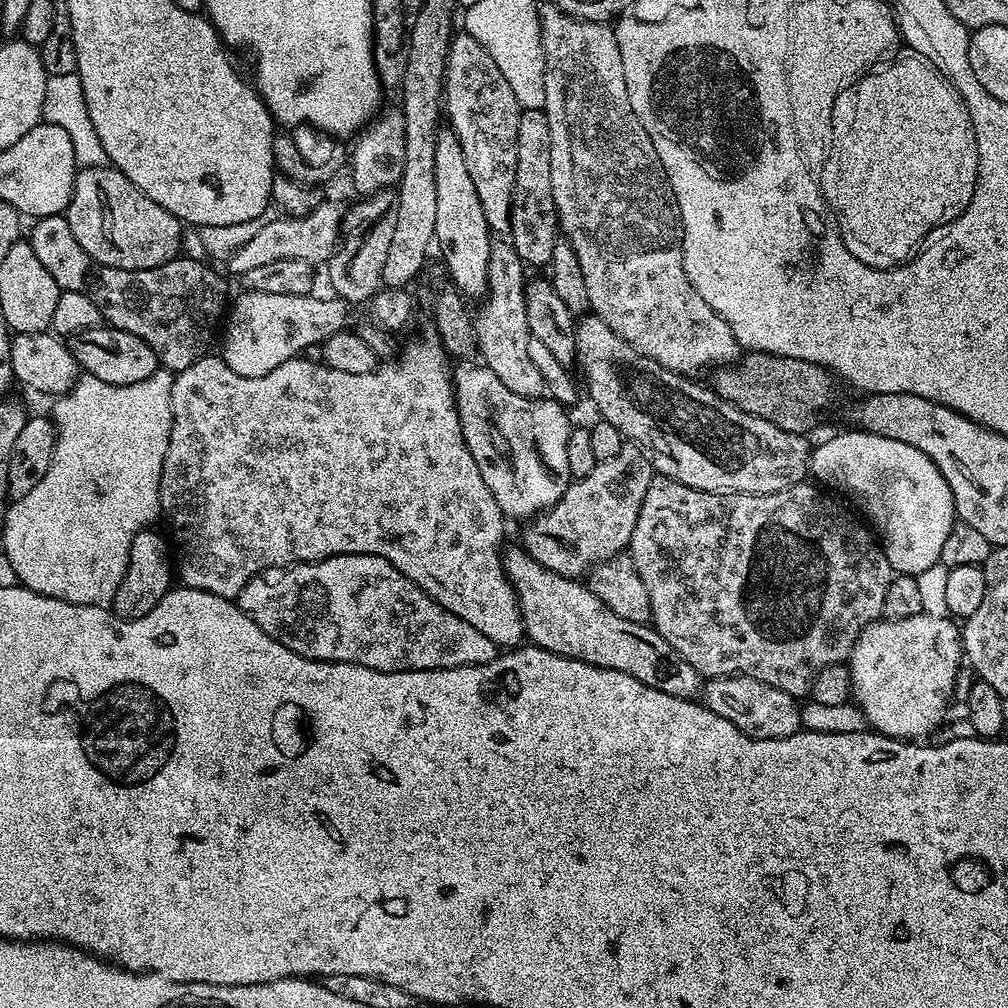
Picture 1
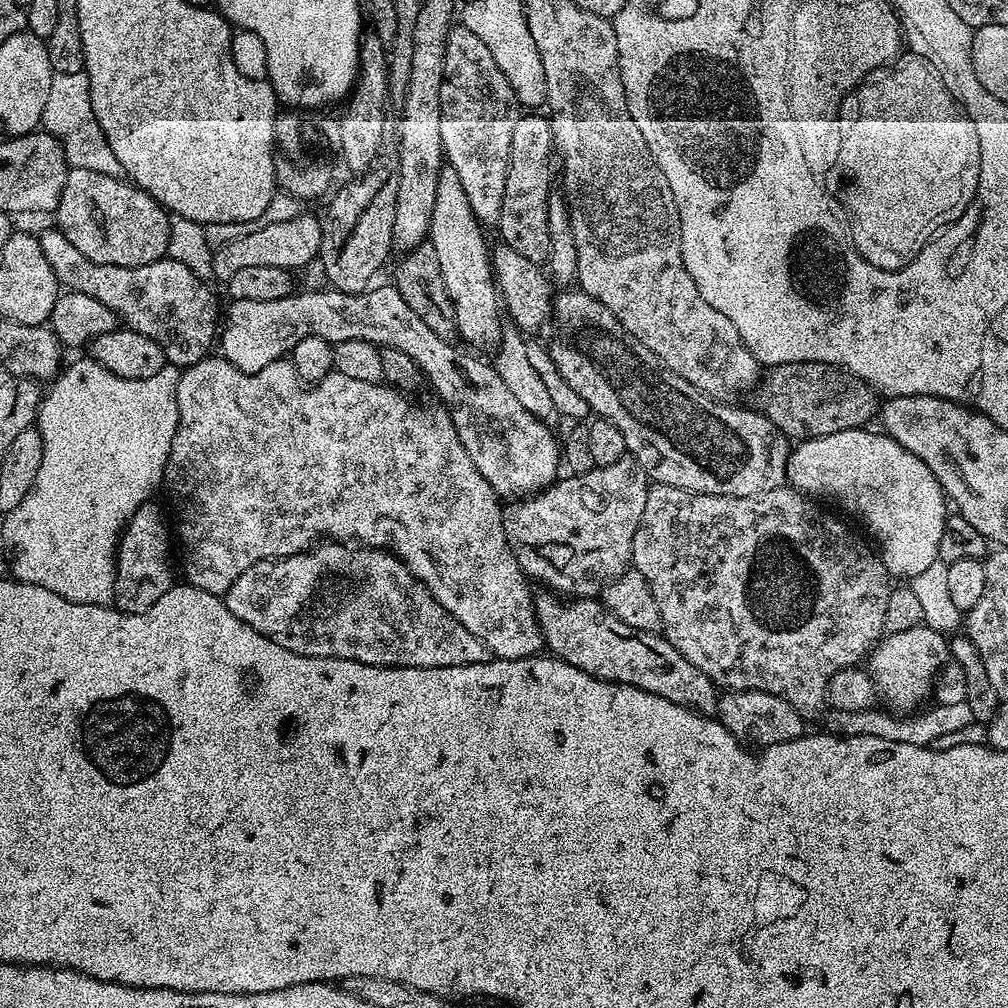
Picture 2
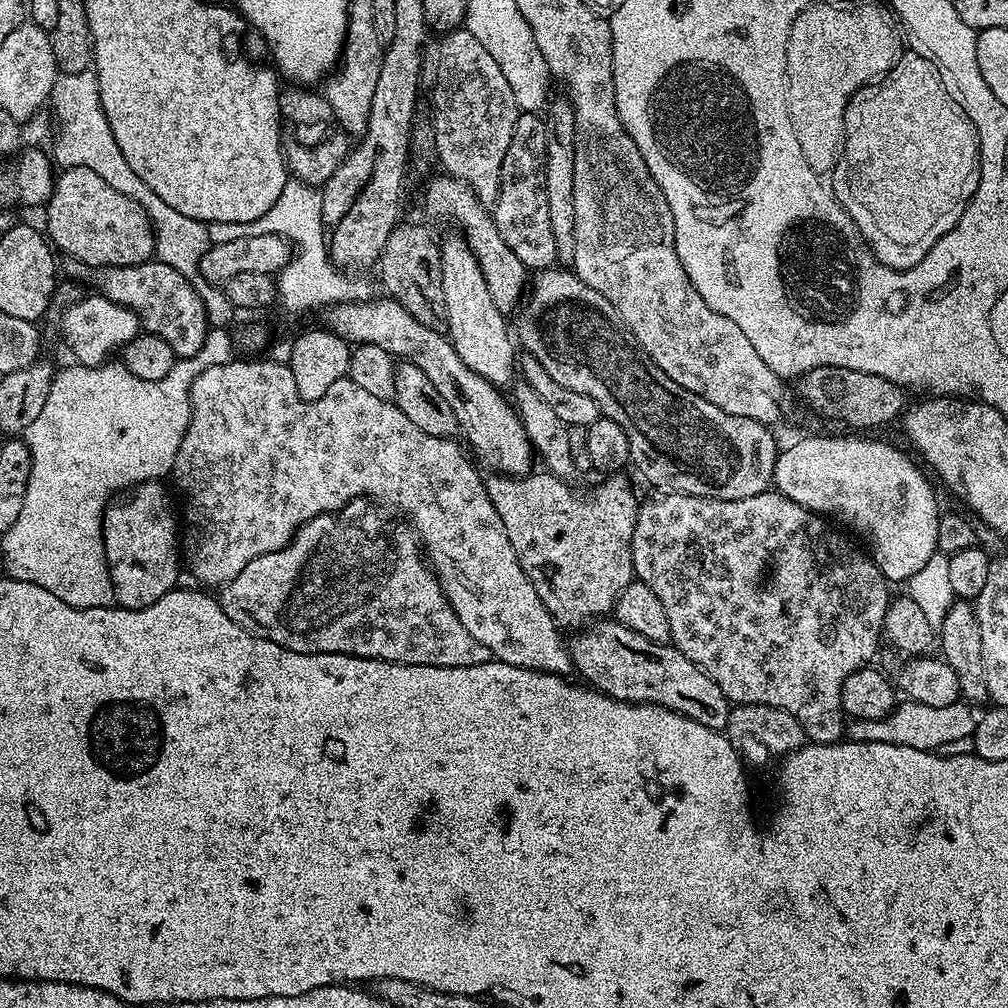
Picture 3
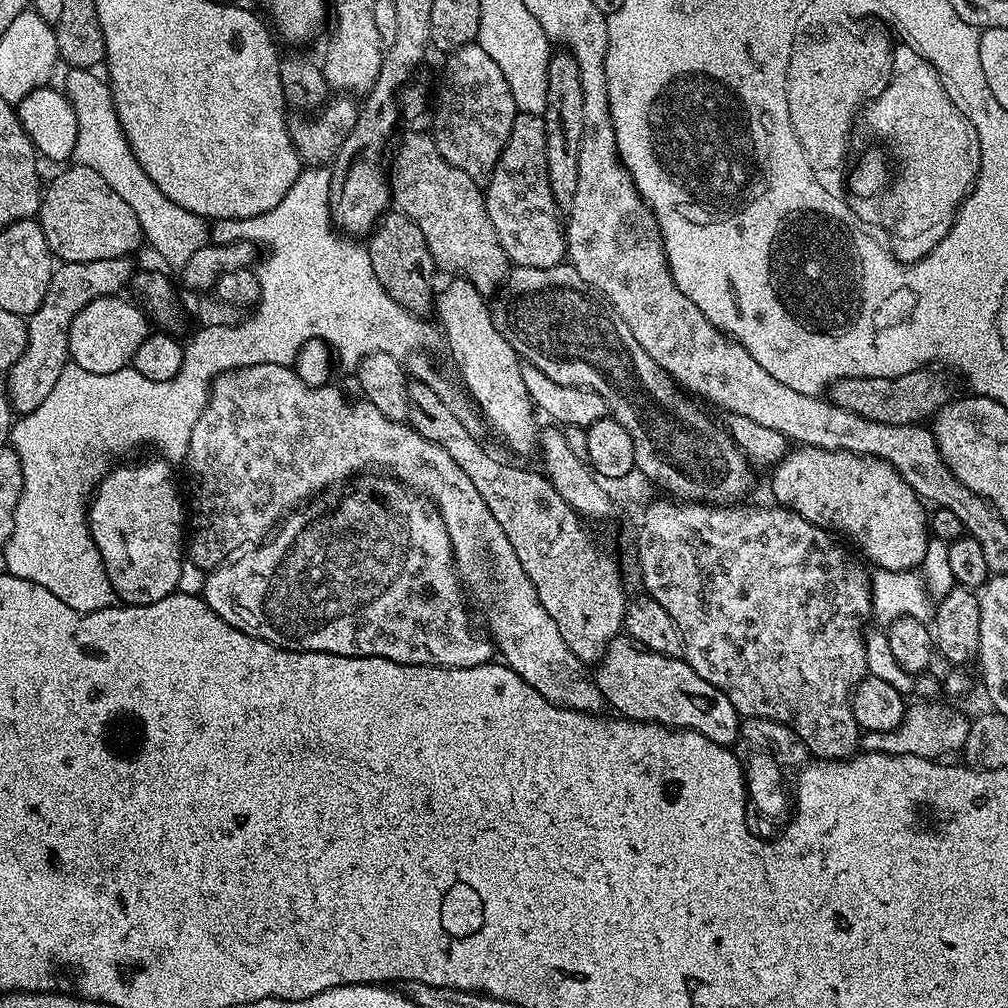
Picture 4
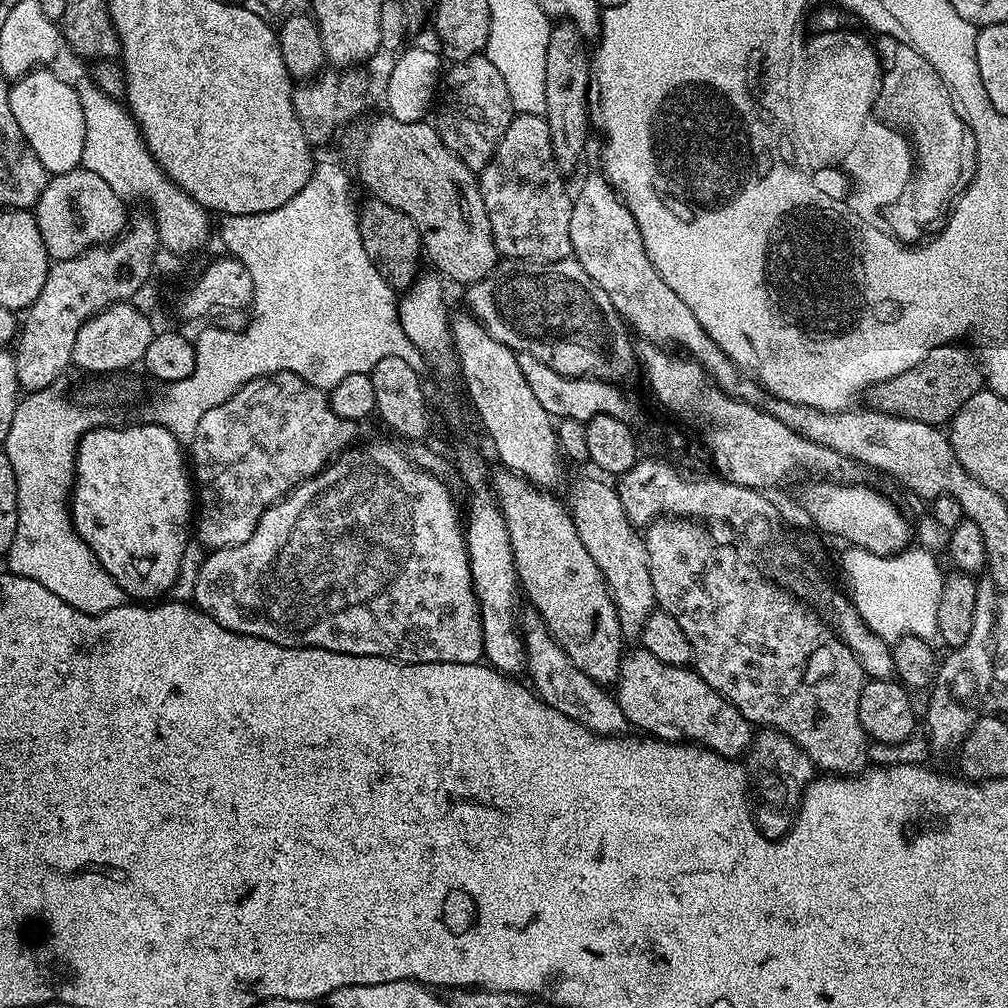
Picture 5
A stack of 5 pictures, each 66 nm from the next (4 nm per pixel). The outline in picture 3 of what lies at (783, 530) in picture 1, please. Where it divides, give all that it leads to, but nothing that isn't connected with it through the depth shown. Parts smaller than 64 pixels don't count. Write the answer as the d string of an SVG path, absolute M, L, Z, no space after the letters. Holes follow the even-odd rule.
M769 490L762 494L754 494L750 498L737 500L719 500L705 496L691 496L681 492L657 491L648 501L639 505L637 526L633 534L633 570L635 579L650 588L662 602L666 617L670 618L671 643L694 666L698 666L714 682L718 682L718 690L726 694L733 705L761 704L774 706L778 710L786 710L802 726L805 737L813 744L838 744L846 736L846 717L842 706L842 682L850 678L858 669L871 665L876 656L876 647L882 644L884 619L890 601L889 581L884 579L882 570L873 562L867 551L855 548L839 527L833 526L825 517L817 512L798 506L798 502L790 502L781 492Z

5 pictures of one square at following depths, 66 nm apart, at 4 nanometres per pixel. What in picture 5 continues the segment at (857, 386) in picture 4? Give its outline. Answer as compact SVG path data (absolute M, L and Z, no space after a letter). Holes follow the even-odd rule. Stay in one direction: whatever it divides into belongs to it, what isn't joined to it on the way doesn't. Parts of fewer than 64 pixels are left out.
M953 342L934 346L934 350L930 350L930 354L926 354L926 358L922 358L922 362L918 362L910 370L872 385L866 392L867 407L871 411L881 412L887 416L901 416L914 422L926 422L937 426L947 425L954 418L954 414L962 410L962 406L966 406L966 402L970 402L970 398L974 398L974 394L981 392L986 384L977 357L971 356L962 345L963 343Z

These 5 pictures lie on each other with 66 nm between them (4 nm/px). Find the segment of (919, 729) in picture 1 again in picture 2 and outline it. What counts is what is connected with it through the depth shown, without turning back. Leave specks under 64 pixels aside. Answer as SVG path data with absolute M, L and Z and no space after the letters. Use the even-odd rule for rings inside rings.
M927 626L887 633L872 649L866 660L867 671L876 683L877 693L889 709L908 714L919 709L928 695L933 695L934 685L950 660L950 640L945 633Z

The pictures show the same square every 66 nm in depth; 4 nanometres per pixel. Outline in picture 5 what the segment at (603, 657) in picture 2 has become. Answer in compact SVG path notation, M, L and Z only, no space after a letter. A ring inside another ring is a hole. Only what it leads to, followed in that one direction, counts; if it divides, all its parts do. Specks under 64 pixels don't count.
M637 650L623 657L620 662L620 677L615 683L615 698L622 714L627 718L633 729L641 728L641 733L657 740L669 742L687 742L699 744L701 748L709 748L720 756L740 758L752 747L754 739L753 725L749 724L739 710L733 706L722 694L718 694L702 677L689 667L678 668L666 662L658 662L654 654Z

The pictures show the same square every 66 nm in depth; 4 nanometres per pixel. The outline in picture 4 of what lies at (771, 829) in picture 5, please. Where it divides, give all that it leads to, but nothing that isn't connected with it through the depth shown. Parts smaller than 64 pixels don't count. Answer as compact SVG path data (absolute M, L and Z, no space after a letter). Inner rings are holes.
M747 717L740 725L740 732L736 735L734 745L736 757L740 759L740 766L744 769L744 783L746 785L746 796L752 804L764 816L776 816L784 808L784 803L789 803L790 796L784 791L793 787L794 781L801 768L809 763L810 753L807 746L794 734L792 728L788 728L782 722L774 722L770 718Z

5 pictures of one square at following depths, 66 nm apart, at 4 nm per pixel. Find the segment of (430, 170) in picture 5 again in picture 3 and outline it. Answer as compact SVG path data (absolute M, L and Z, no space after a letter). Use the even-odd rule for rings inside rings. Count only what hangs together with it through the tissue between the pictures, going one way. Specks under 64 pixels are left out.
M439 174L424 188L424 212L436 220L449 220L457 224L459 235L468 243L474 258L478 258L478 266L482 270L482 278L486 278L486 290L490 290L490 298L494 298L494 306L502 313L511 313L521 303L530 280L529 269L525 268L514 250L506 246L502 234L498 234L498 226L492 221L491 211L480 203L480 199L456 176Z

